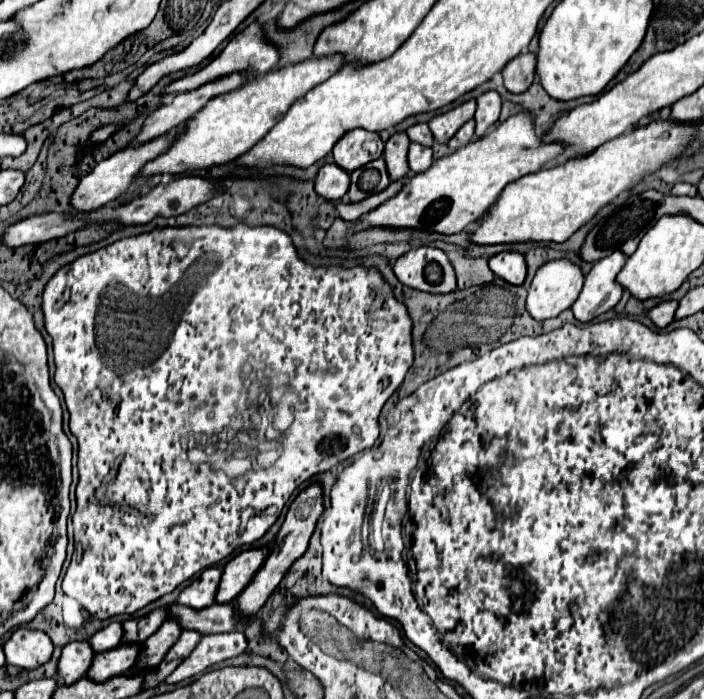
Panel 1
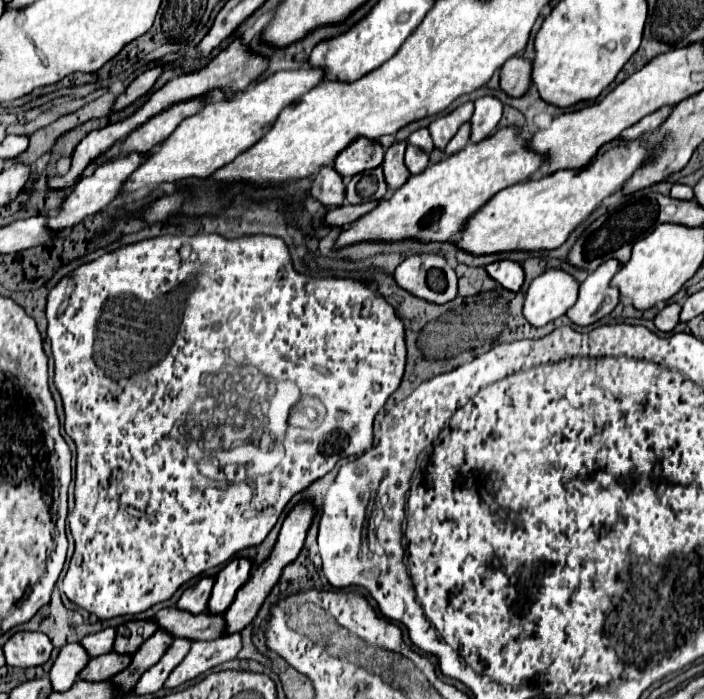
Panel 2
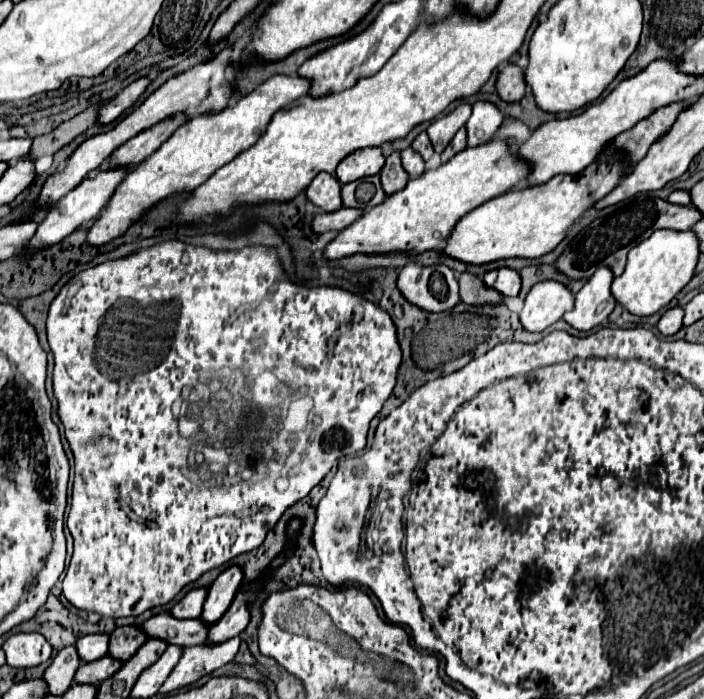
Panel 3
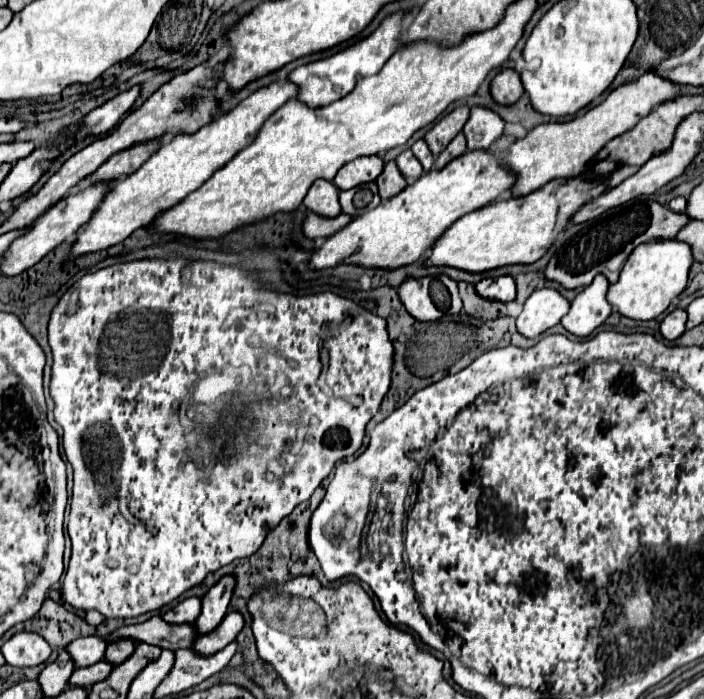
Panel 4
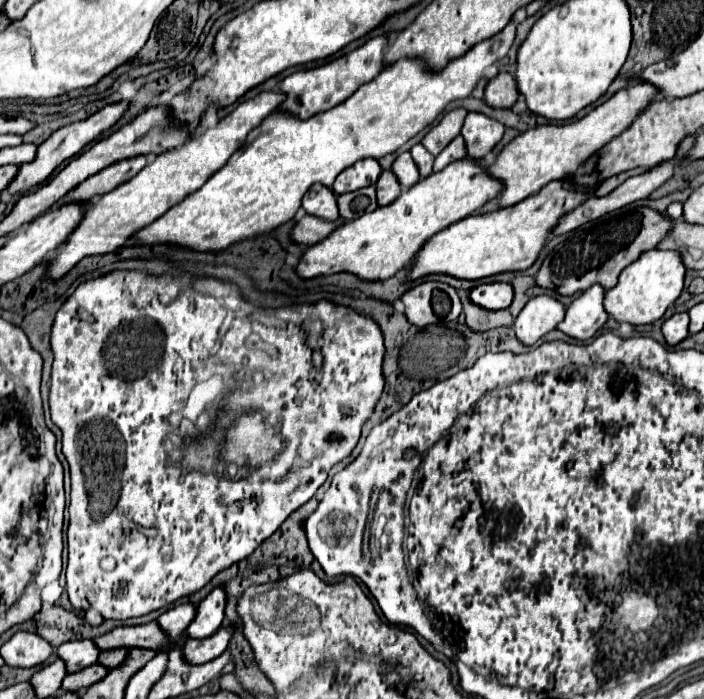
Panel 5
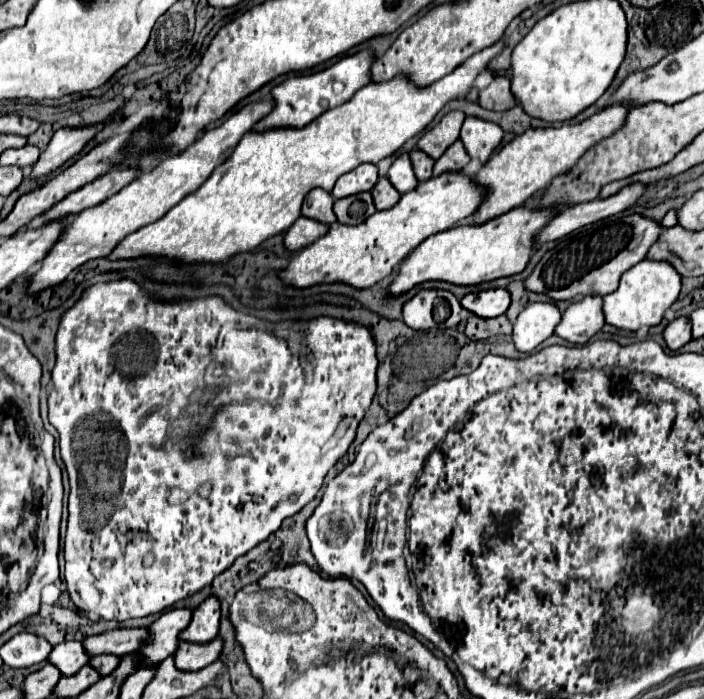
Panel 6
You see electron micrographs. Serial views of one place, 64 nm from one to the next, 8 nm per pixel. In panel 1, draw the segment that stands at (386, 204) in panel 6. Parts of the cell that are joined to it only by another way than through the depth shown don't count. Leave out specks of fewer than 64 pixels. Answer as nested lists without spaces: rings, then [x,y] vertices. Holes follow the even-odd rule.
[[[396,132],[386,142],[384,158],[386,158],[388,172],[390,172],[392,180],[400,180],[400,178],[406,178],[410,174],[408,146],[410,146],[410,140],[408,140],[406,132]]]

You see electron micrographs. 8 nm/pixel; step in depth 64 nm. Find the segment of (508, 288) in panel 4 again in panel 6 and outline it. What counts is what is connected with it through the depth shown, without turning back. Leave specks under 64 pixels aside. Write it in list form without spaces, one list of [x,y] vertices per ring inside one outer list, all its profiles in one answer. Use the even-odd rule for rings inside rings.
[[[506,288],[470,292],[462,298],[462,306],[476,316],[484,316],[484,318],[500,316],[510,306],[510,292]]]

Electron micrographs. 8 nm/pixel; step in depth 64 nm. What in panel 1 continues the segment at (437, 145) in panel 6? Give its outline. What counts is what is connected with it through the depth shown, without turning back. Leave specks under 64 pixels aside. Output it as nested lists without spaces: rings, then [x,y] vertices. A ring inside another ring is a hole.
[[[468,100],[456,108],[452,108],[446,114],[434,116],[428,122],[428,126],[430,126],[436,142],[448,142],[454,136],[454,132],[474,116],[474,112],[476,112],[476,100]]]

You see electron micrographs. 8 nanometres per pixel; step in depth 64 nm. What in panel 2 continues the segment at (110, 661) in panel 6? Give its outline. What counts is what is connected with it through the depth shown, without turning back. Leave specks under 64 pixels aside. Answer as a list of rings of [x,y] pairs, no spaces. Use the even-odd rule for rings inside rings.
[[[130,620],[120,624],[118,628],[118,636],[116,636],[116,644],[114,644],[114,652],[128,652],[134,654],[144,640],[148,640],[158,628],[156,628],[156,620]]]

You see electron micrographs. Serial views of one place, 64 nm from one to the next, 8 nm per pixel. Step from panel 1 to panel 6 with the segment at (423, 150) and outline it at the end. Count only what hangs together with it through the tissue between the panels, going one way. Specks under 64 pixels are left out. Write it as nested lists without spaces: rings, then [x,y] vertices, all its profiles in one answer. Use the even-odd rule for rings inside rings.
[[[406,152],[400,154],[400,156],[394,160],[394,164],[392,164],[390,172],[388,172],[388,178],[392,180],[392,184],[396,186],[396,190],[398,190],[400,194],[410,192],[412,188],[416,188],[418,178],[416,178],[416,174],[414,174],[410,156],[408,156]]]

